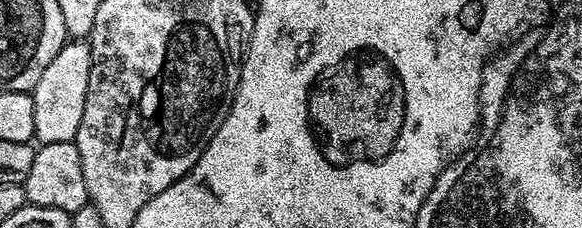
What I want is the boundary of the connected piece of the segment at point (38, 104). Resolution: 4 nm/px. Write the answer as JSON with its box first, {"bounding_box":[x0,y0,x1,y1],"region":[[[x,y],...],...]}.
{"bounding_box":[31,42,91,144],"region":[[[68,42],[64,44],[62,50],[57,54],[57,58],[53,58],[53,62],[49,62],[49,66],[45,66],[45,74],[41,74],[41,78],[37,78],[37,86],[31,92],[33,98],[33,130],[35,131],[35,140],[39,144],[48,144],[49,142],[72,142],[77,134],[77,126],[81,126],[81,114],[85,114],[85,94],[89,90],[89,66],[91,65],[91,46],[87,42]]]}

